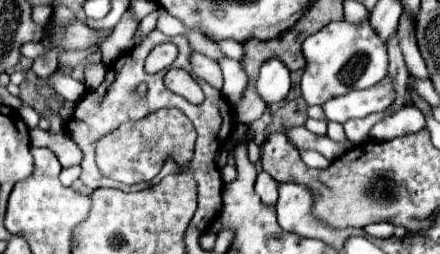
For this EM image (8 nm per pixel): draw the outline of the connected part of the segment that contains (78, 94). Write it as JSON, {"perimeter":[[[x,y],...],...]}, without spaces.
{"perimeter":[[[54,70],[54,74],[50,74],[48,86],[54,88],[68,102],[78,102],[86,94],[86,86],[62,70]]]}

